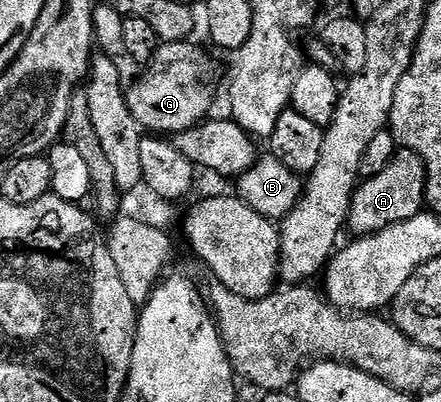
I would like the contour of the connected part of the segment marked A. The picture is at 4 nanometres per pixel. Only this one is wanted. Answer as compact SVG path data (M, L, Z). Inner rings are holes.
M404 148L398 149L397 153L394 154L393 159L389 161L389 166L387 168L383 168L383 172L379 172L375 176L371 176L370 178L364 179L358 185L357 189L353 191L353 206L349 210L349 220L347 223L348 233L353 233L353 236L364 236L366 234L374 234L375 232L379 232L383 228L387 228L391 224L399 224L403 220L411 220L411 216L415 216L416 214L422 213L423 207L425 206L425 161L422 160L419 155L415 152L411 152L410 150L406 150Z

